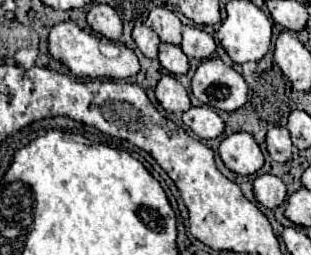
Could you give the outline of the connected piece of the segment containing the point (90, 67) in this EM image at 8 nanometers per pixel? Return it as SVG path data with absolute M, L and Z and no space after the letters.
M60 22L52 28L48 38L50 54L66 64L74 76L88 76L88 78L110 78L110 80L126 80L140 72L138 56L132 48L112 42L104 36L88 34L86 30L78 28L74 22Z

